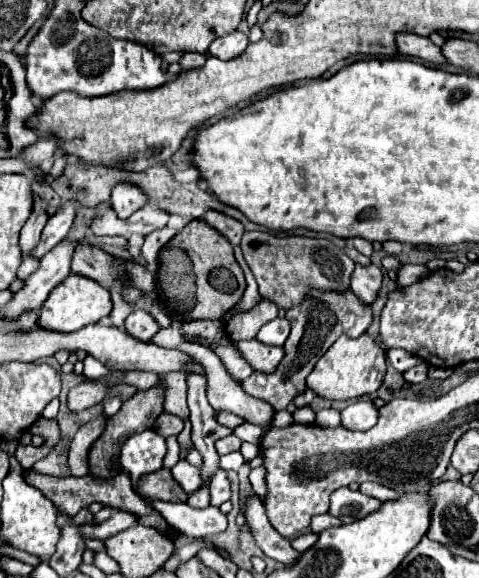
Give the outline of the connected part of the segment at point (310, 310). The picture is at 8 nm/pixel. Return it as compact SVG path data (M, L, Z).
M312 288L310 294L304 296L304 300L300 304L292 306L286 312L286 318L292 324L292 332L284 344L284 350L288 352L288 356L284 358L284 364L280 364L280 370L274 374L254 372L250 378L242 380L244 390L250 396L268 400L276 410L284 410L288 406L288 402L292 402L296 392L300 392L300 388L306 388L308 374L316 366L318 358L322 354L326 354L326 350L334 344L334 340L338 336L348 334L348 336L356 338L366 332L366 328L372 322L372 312L362 300L356 298L356 294L352 290L334 292L334 290Z

